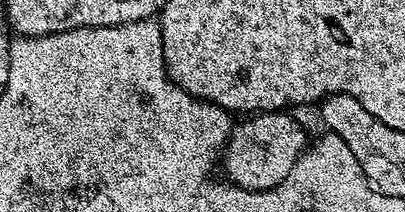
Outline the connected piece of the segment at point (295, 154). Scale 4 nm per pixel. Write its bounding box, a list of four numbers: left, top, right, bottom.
[222,111,309,189]

